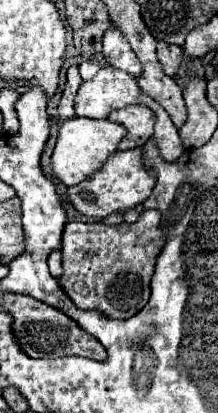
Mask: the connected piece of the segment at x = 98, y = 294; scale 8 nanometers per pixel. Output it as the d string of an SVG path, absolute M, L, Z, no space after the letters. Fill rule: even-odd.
M145 209L135 223L67 223L63 275L57 281L79 309L99 309L113 319L129 319L143 309L155 257L163 245L159 219L155 209Z

